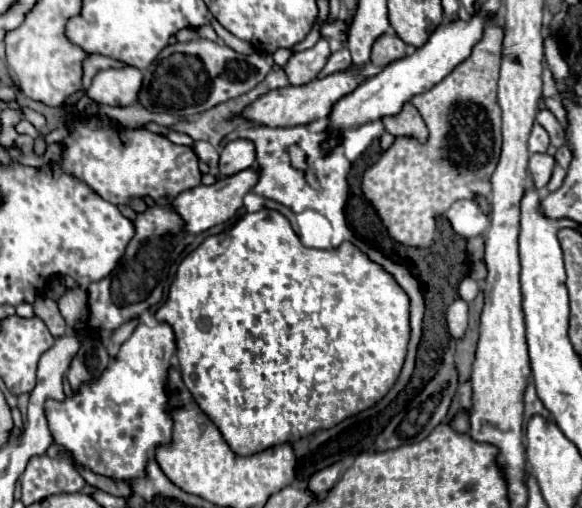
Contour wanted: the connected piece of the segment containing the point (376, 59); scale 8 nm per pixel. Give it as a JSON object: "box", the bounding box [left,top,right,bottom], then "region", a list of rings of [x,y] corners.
{"box":[371,35,405,67],"region":[[[381,35],[381,39],[375,41],[371,51],[371,63],[375,67],[385,67],[397,59],[405,57],[405,43],[397,39],[397,35]]]}

